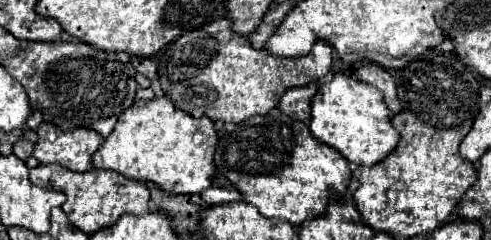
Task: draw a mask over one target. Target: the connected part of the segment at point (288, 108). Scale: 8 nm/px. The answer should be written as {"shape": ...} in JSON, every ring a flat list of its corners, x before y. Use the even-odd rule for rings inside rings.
{"shape":[[316,82,302,86,302,88,286,90,278,102,278,110,282,110,286,116,294,120,306,122,310,118,310,100,316,94,316,90,318,90]]}

